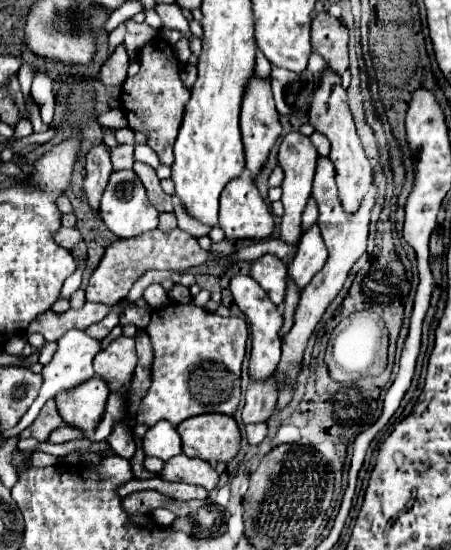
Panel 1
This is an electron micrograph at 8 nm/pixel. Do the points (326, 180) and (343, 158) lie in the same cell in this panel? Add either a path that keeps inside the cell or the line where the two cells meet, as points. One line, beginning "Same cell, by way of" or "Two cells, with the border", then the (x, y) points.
Two cells, with the border (328, 157), (332, 159), (332, 162), (336, 167), (336, 184), (338, 187), (339, 197), (340, 200), (343, 202), (344, 210), (347, 211), (348, 214)

